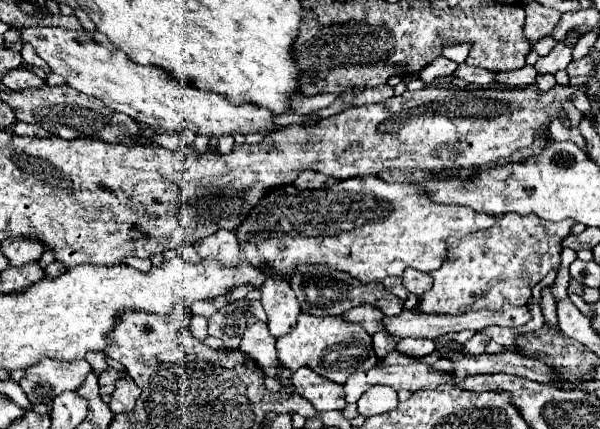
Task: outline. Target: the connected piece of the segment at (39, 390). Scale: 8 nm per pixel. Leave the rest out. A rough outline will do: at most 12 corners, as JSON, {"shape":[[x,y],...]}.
{"shape":[[42,359],[26,369],[20,387],[32,405],[50,405],[76,391],[92,369]]}

